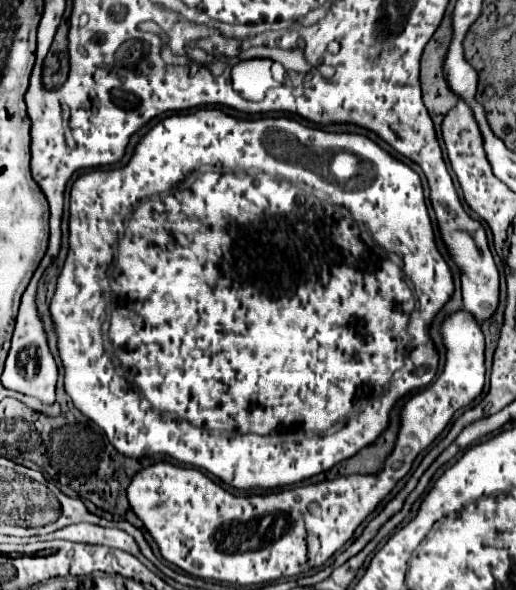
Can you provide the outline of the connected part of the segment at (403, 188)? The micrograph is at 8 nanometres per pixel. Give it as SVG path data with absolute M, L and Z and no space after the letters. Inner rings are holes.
M199 109L193 113L169 115L169 117L161 119L149 133L145 133L141 137L141 141L137 143L137 147L133 151L133 157L129 159L129 163L125 167L107 169L107 171L95 169L95 171L87 171L87 173L79 175L71 187L69 214L69 253L67 253L67 259L65 259L63 269L59 273L57 289L51 299L49 311L51 311L51 319L55 325L55 333L57 333L59 357L65 367L65 391L71 397L73 405L85 417L95 421L105 431L107 439L113 443L113 447L121 455L139 459L139 453L143 453L143 451L149 453L151 457L155 453L163 453L181 465L189 465L189 467L201 469L205 473L211 473L217 479L221 479L223 483L227 483L239 491L277 489L277 487L301 483L313 475L329 471L337 463L351 459L363 447L371 445L389 427L391 409L405 395L405 389L407 389L401 381L393 379L393 375L401 367L405 367L405 363L409 361L407 352L409 329L413 329L413 325L417 329L423 329L423 343L432 343L428 327L455 291L451 267L445 263L443 255L439 253L439 249L435 245L435 233L431 229L431 217L425 207L421 177L411 167L407 167L403 161L399 161L393 155L389 155L387 151L383 151L367 135L331 133L331 131L323 131L323 129L313 129L313 127L307 127L301 121L291 119L291 117L237 119L237 117L223 113L221 109ZM337 151L353 153L361 161L361 165L367 163L367 165L375 167L375 169L361 169L359 187L351 195L347 195L349 187L345 189L343 185L335 185L327 173L327 167L329 167L327 163L331 161L331 155ZM211 161L221 161L221 167L227 167L227 169L203 171L203 173L197 173L191 183L179 185L181 177L185 177L189 171L197 169L199 165L211 163ZM353 207L355 207L357 219L353 219L353 215L351 215ZM117 221L121 221L121 225L125 225L125 231L117 243L117 259L113 261L115 256L113 241L117 241ZM357 221L365 223L365 225L359 225ZM375 237L377 237L377 241L381 241L381 245L385 245L387 251L393 251L403 257L405 273L409 273L409 277L413 277L413 283L417 289L417 299L419 299L419 317L421 317L421 319L415 319L415 323L413 323L413 317L417 317L417 313L413 313L415 311L415 295L409 289L401 261L393 259L375 241ZM109 261L113 261L107 271L109 295L104 298L103 290L99 284L101 277L105 277L105 265L109 265ZM108 307L111 315L109 315L107 339L113 343L113 355L119 359L123 373L119 373L115 369L113 361L109 361L109 355L103 349L101 323L108 319ZM142 395L151 403L151 409L153 409L151 413L161 413L161 415L171 415L171 417L159 417L159 415L149 415L149 411L147 413L141 411L139 404ZM335 425L341 425L341 429L335 433L329 433L329 429ZM211 431L217 431L219 435L211 433Z

